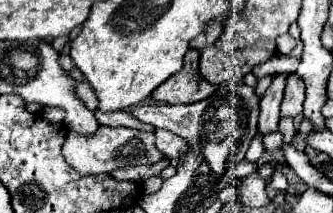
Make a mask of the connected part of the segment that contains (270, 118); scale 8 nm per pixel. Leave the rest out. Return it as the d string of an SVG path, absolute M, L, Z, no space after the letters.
M288 73L274 75L272 85L268 87L266 95L260 101L260 119L258 119L258 129L262 135L268 131L278 129L278 119L280 119L280 103L284 97L284 87L288 81Z

